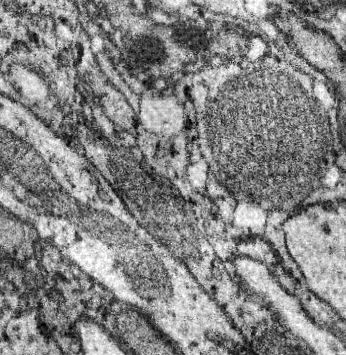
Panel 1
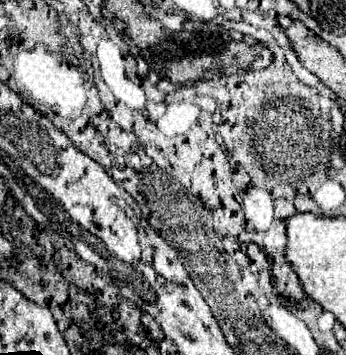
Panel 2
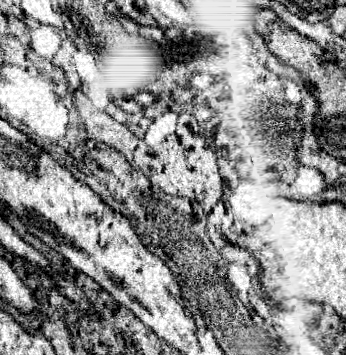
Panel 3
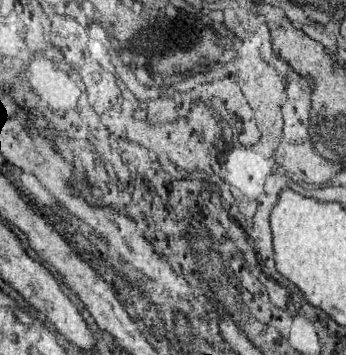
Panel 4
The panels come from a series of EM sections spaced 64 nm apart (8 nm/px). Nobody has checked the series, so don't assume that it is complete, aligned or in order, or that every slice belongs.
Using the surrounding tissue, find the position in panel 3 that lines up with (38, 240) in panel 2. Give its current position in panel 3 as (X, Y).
(29, 255)

